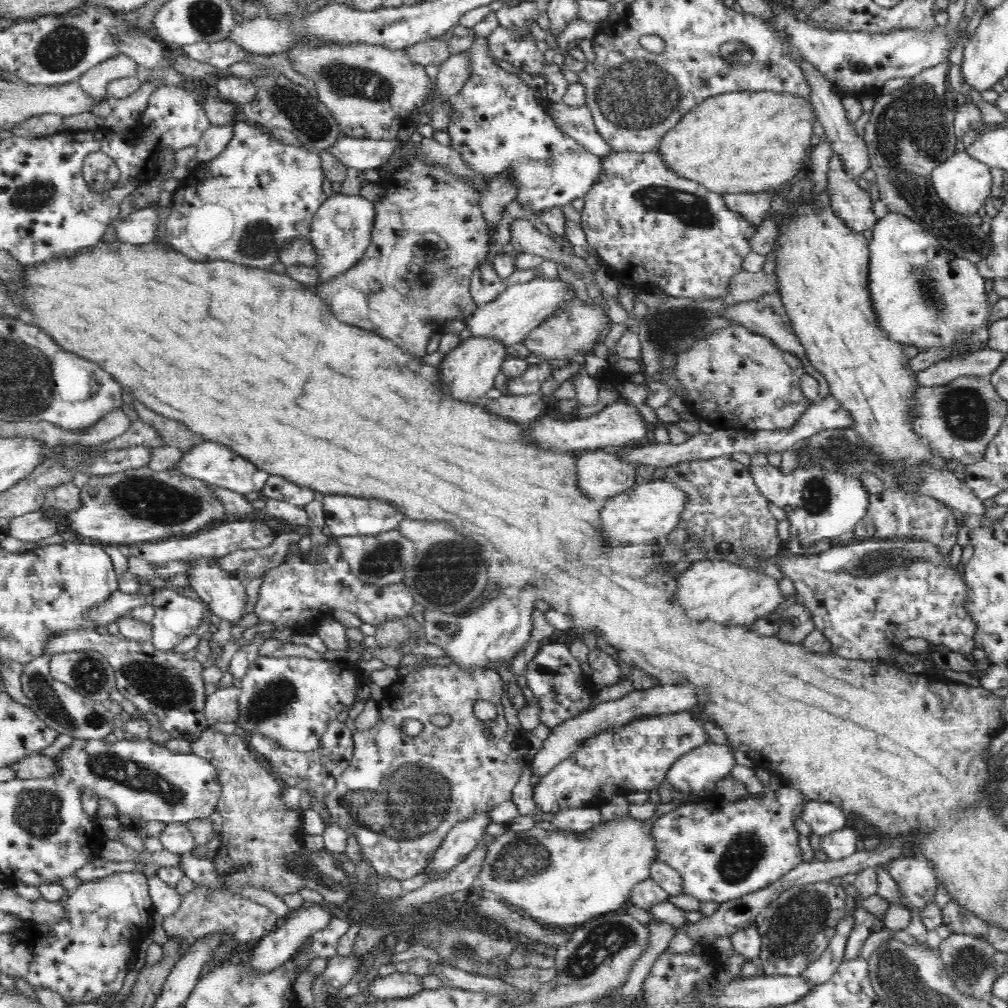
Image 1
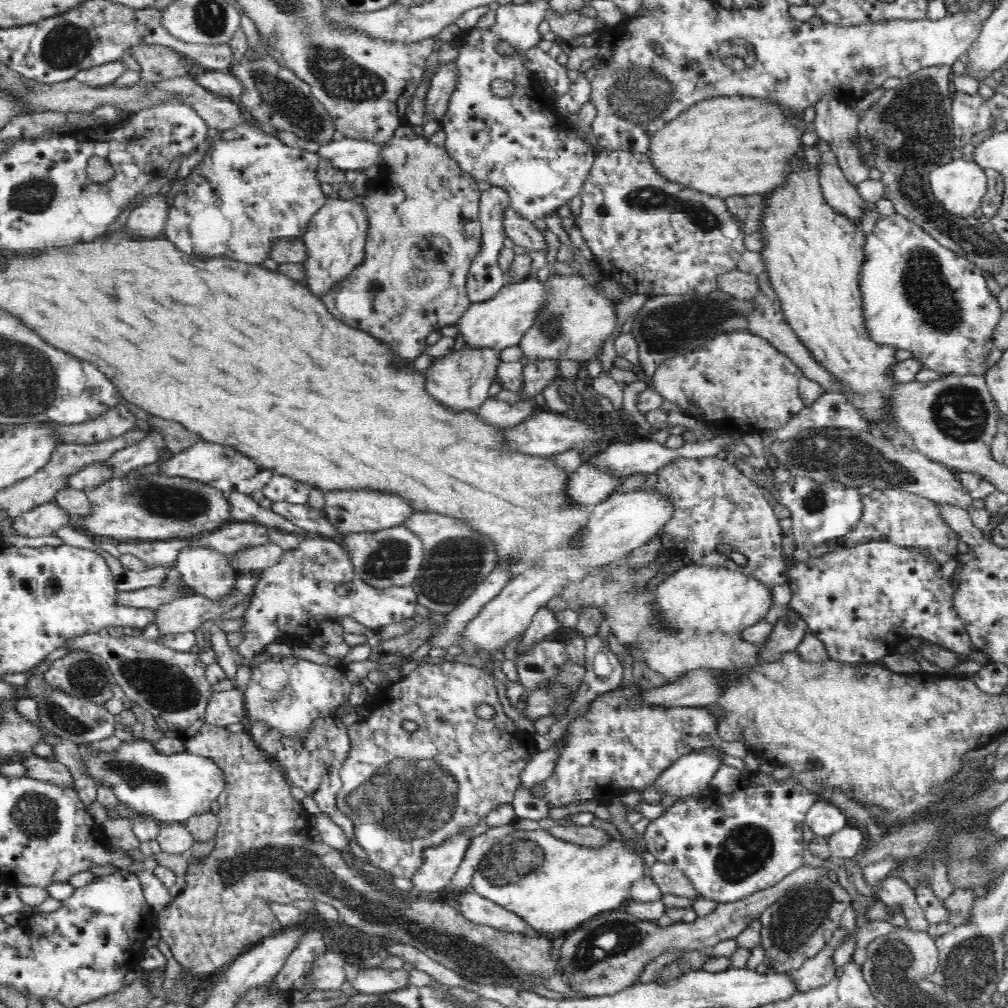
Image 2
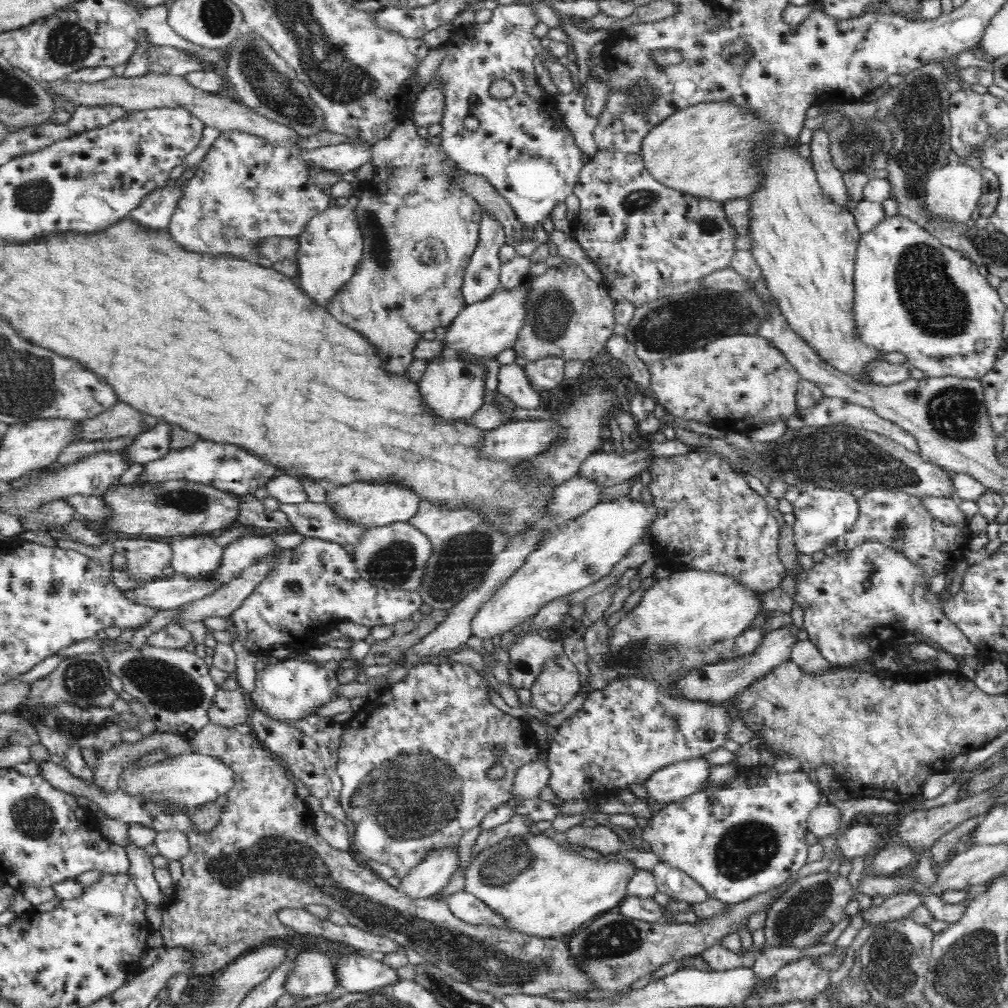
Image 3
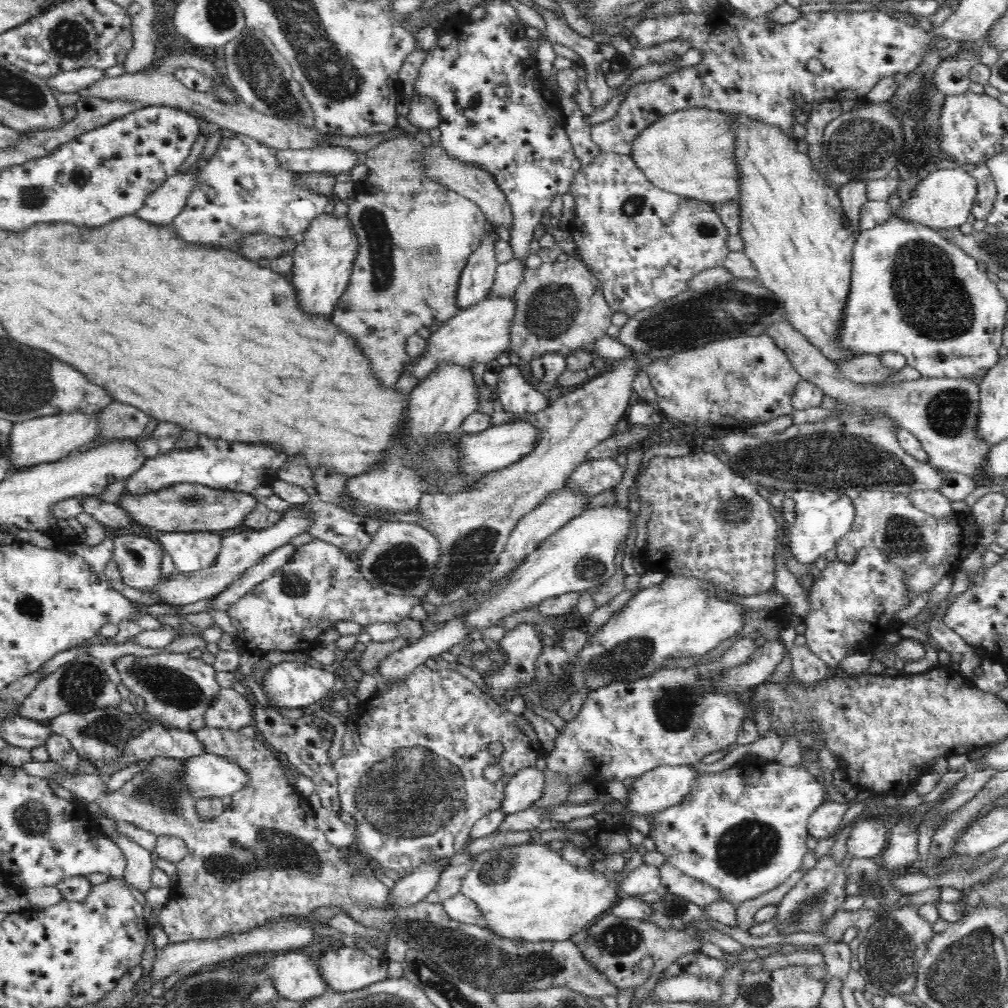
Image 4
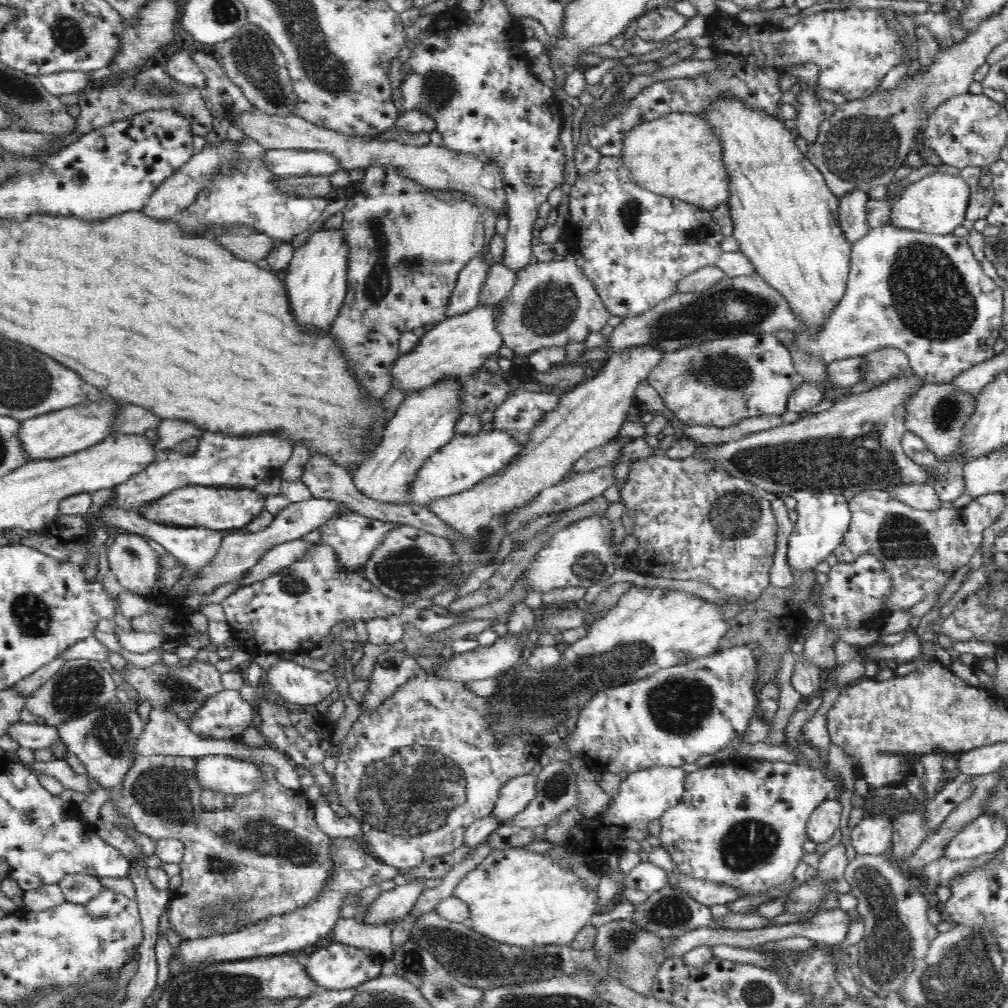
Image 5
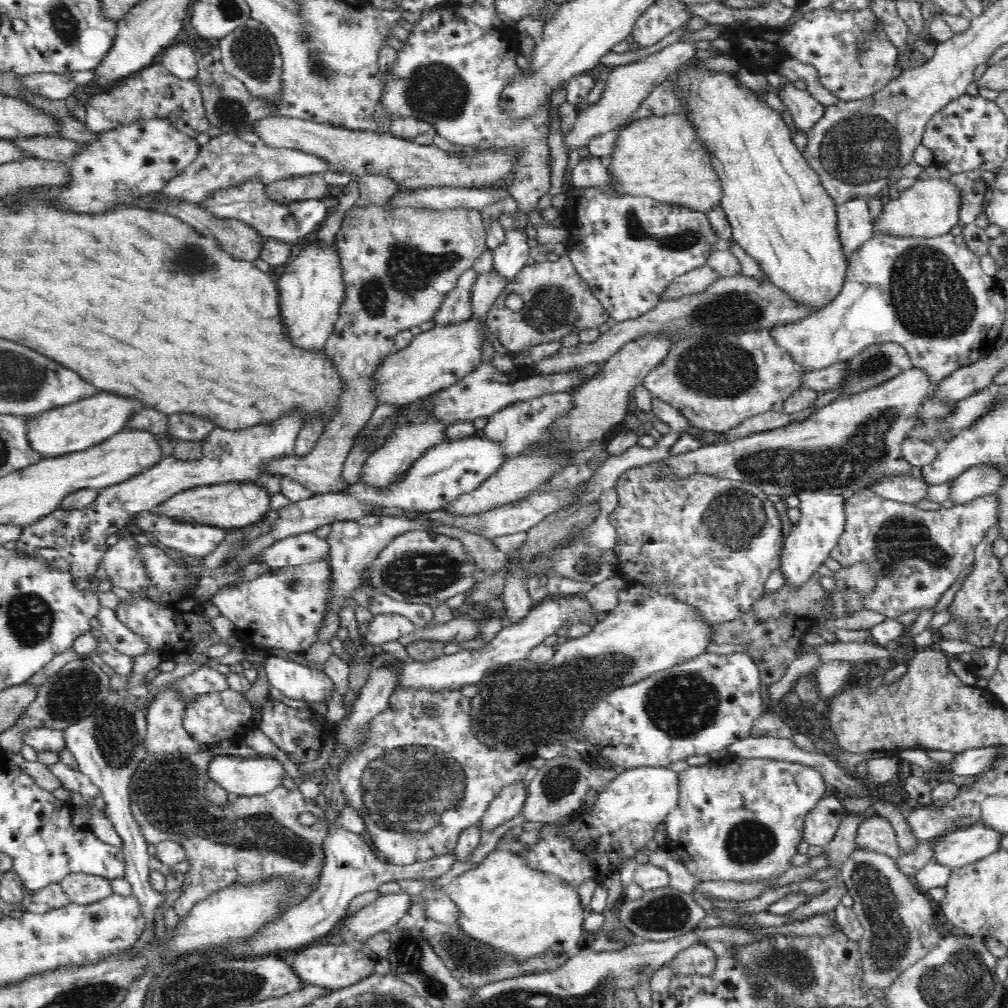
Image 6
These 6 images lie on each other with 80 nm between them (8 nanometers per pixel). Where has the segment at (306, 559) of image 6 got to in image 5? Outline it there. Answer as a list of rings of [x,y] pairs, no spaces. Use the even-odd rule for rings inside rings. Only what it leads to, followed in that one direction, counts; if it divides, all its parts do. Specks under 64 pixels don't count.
[[[301,537],[298,540],[285,542],[272,548],[272,550],[268,550],[258,564],[247,572],[244,580],[240,580],[238,588],[248,587],[256,582],[271,578],[282,568],[290,566],[294,561],[297,561],[309,549],[310,545],[313,545],[313,543]]]

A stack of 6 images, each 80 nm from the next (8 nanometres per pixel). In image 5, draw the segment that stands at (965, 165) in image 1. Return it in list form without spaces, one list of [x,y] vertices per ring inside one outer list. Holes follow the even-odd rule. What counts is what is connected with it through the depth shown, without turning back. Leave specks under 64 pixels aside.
[[[937,172],[921,178],[906,186],[901,192],[900,200],[892,204],[890,223],[912,230],[921,230],[936,234],[950,234],[954,228],[964,224],[970,202],[970,183],[962,175]]]

